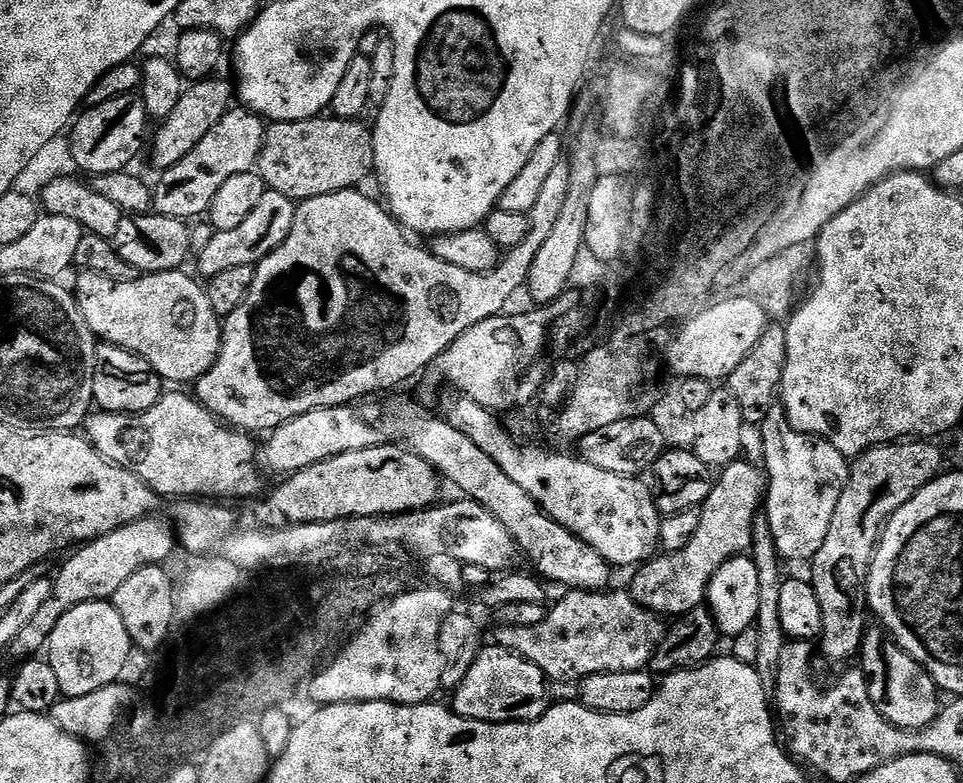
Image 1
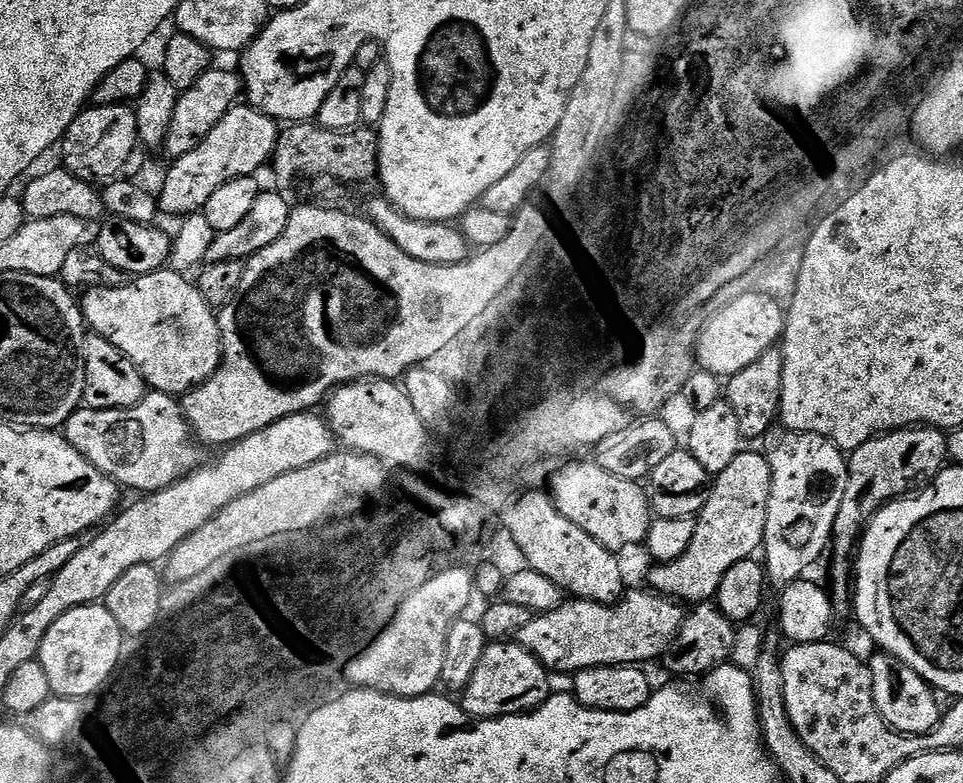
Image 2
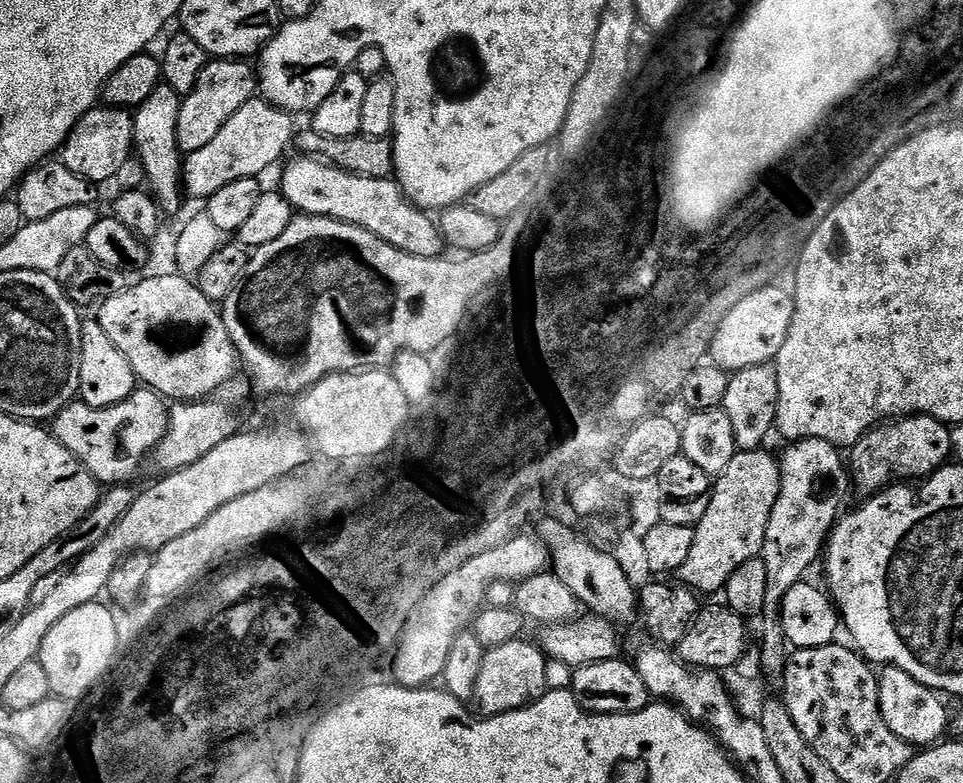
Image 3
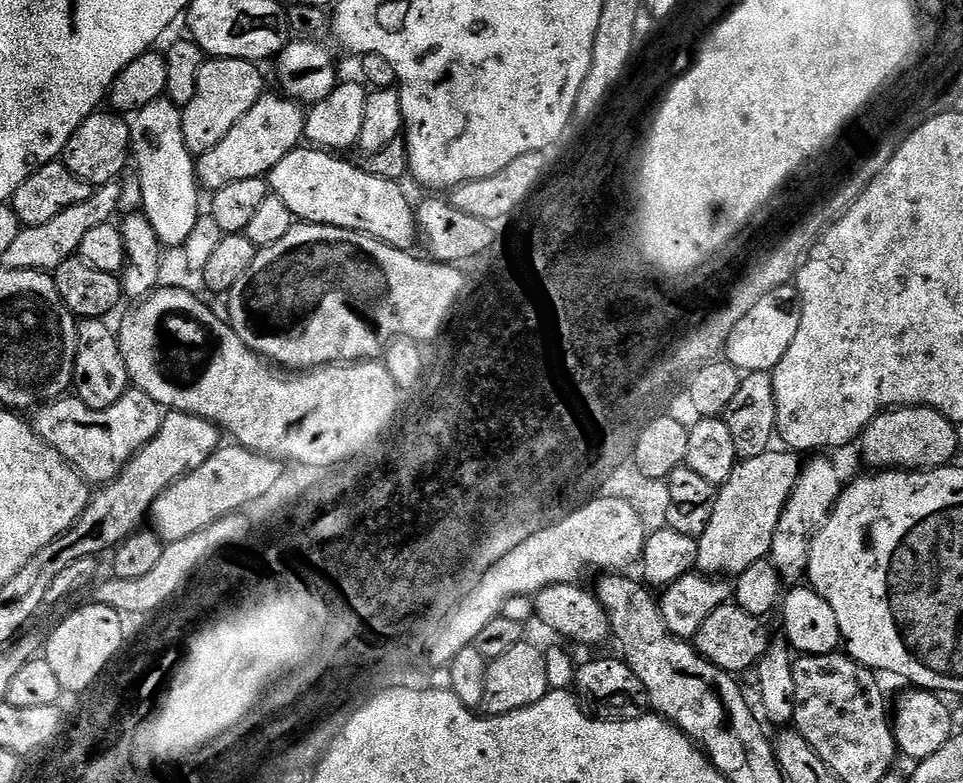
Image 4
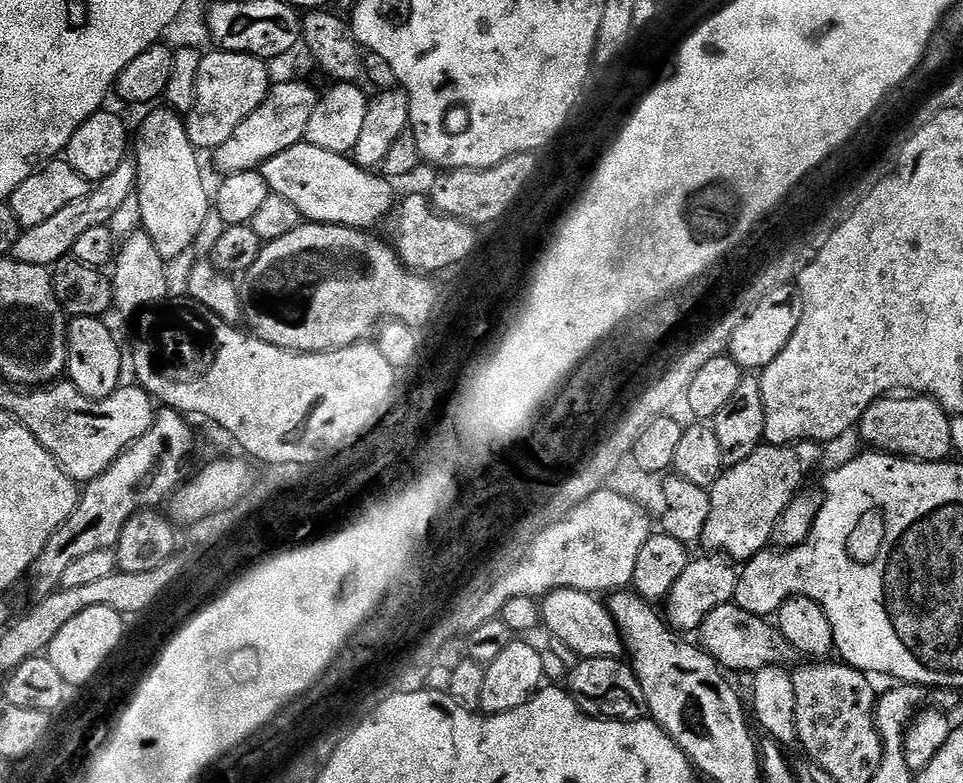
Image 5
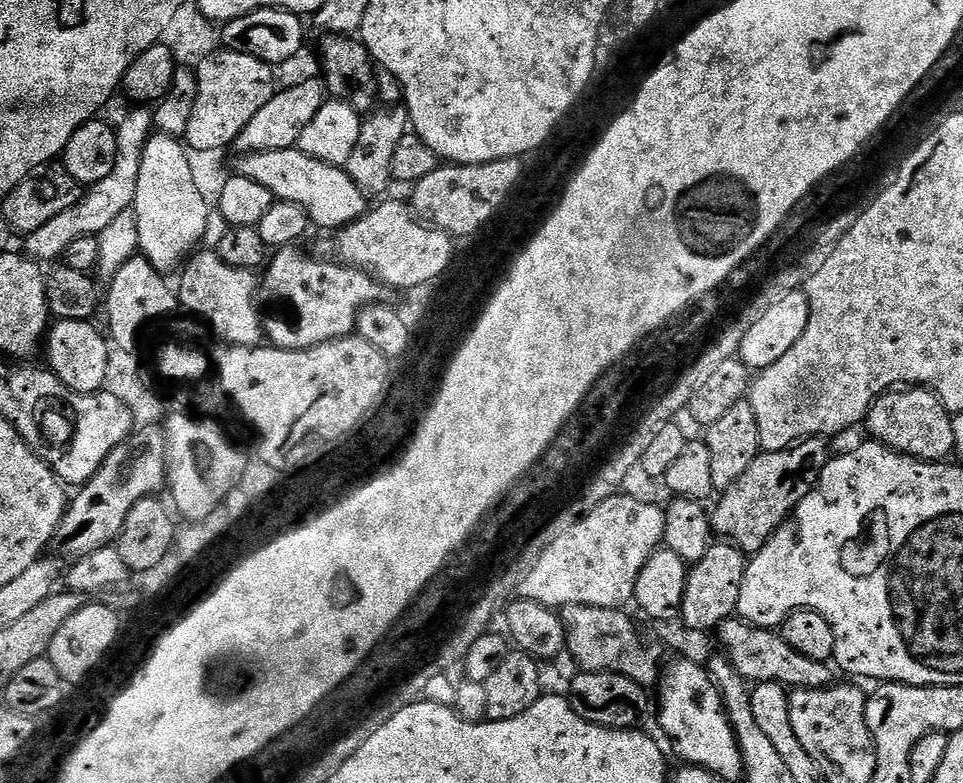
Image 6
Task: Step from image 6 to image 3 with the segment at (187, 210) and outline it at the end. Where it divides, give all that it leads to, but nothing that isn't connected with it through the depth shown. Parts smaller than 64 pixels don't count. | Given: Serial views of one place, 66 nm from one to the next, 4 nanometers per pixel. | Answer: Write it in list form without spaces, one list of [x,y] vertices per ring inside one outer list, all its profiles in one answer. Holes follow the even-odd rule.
[[[160,83],[142,102],[142,106],[135,109],[132,121],[134,122],[133,147],[137,159],[143,162],[146,170],[147,183],[165,212],[176,212],[180,208],[180,196],[182,197],[183,161],[182,153],[177,146],[178,138],[178,114],[180,113],[181,97],[169,84]]]

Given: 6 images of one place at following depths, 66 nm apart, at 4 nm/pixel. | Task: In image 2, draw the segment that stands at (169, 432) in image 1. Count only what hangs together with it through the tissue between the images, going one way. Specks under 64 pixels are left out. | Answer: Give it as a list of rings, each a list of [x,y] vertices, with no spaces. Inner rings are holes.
[[[155,390],[149,391],[143,398],[142,402],[138,402],[132,408],[90,408],[82,406],[74,415],[71,416],[62,429],[62,435],[72,443],[74,448],[78,450],[90,463],[98,466],[98,470],[102,470],[111,480],[116,481],[123,489],[133,488],[134,491],[140,492],[136,494],[151,494],[154,492],[161,492],[164,488],[168,488],[177,480],[183,480],[189,472],[194,472],[201,467],[200,451],[201,445],[198,443],[191,426],[188,424],[187,418],[184,416],[184,410],[181,401],[177,399],[173,393],[157,392]]]

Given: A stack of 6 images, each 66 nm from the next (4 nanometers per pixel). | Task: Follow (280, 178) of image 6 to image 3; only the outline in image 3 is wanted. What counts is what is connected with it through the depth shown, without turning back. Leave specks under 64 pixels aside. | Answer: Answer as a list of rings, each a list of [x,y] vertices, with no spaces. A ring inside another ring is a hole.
[[[299,158],[284,172],[278,184],[279,191],[291,202],[297,213],[305,216],[329,216],[332,220],[341,220],[347,224],[358,226],[411,256],[418,258],[430,258],[431,260],[443,257],[446,252],[444,235],[440,233],[440,225],[432,220],[427,211],[416,207],[408,201],[395,179],[379,180],[378,178],[366,178],[353,172],[347,172],[335,166],[329,166],[320,158]]]

